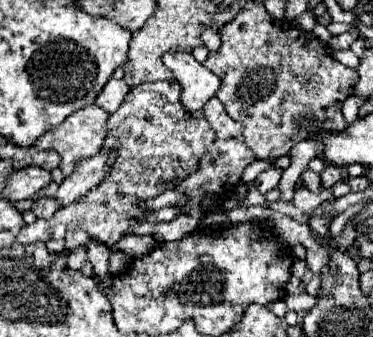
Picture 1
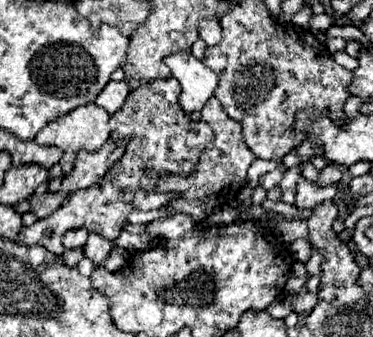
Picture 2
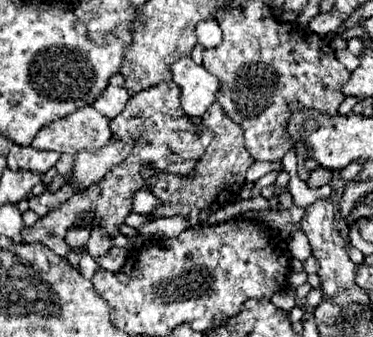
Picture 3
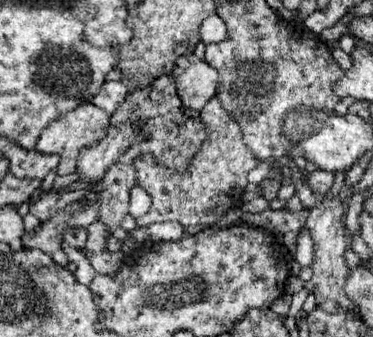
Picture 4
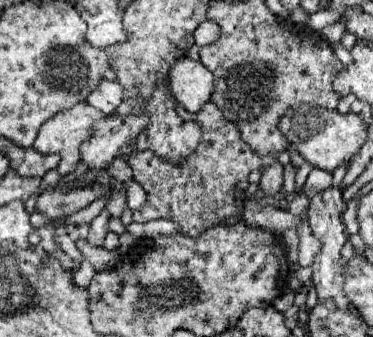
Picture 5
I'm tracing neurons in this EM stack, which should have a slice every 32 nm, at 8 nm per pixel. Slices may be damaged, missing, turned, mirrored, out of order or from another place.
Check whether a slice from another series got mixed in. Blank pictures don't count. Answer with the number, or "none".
none

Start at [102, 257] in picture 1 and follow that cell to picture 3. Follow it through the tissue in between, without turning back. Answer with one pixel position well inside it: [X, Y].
[99, 243]

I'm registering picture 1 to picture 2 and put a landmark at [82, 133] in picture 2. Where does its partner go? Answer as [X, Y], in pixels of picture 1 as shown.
[80, 136]

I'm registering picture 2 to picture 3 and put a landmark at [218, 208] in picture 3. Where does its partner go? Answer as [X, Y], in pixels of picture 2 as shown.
[223, 209]

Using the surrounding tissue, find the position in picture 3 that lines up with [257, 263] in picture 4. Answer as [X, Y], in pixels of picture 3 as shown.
[255, 256]

